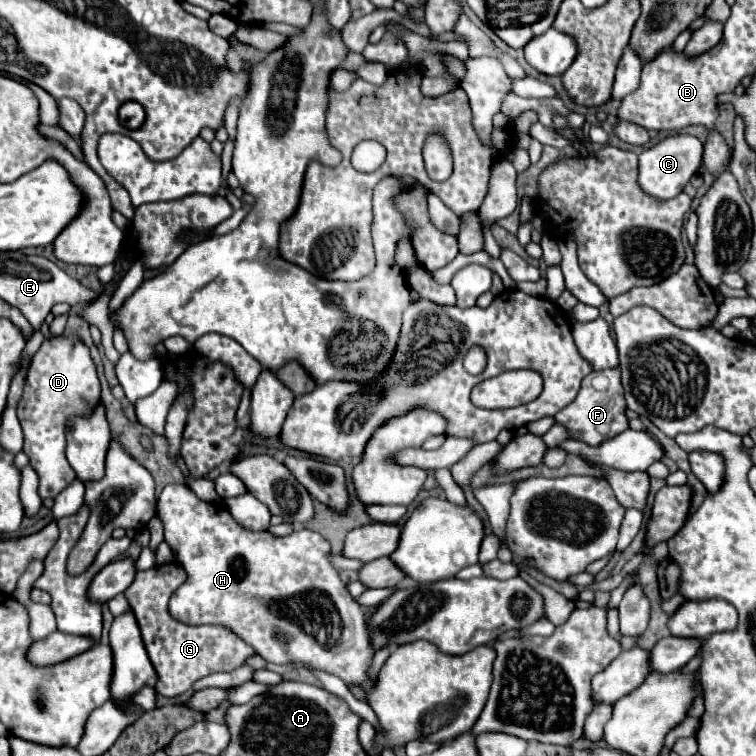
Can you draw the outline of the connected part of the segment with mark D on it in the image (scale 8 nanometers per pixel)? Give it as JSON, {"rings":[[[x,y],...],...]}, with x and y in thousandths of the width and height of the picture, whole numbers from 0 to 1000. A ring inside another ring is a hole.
{"rings":[[[79,444],[58,450],[45,468],[29,529],[24,534],[24,556],[32,569],[29,598],[40,606],[40,616],[53,632],[50,653],[56,661],[74,659],[101,632],[85,595],[87,595],[87,558],[95,553],[114,553],[132,532],[132,505],[116,460],[103,444]]]}

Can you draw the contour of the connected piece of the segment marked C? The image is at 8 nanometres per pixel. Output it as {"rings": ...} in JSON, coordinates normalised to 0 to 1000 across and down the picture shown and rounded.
{"rings":[[[913,177],[884,180],[876,188],[870,188],[868,193],[862,193],[847,204],[844,243],[860,259],[868,259],[876,265],[892,262],[905,251],[910,238],[921,230],[921,225],[926,222],[926,214],[929,214],[929,188],[921,180],[913,180]]]}

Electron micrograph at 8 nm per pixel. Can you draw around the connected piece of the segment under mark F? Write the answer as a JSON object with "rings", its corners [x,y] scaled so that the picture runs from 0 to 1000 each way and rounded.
{"rings":[[[804,487],[804,489],[780,492],[770,503],[770,513],[759,526],[759,532],[754,532],[733,553],[735,558],[746,561],[759,574],[762,582],[775,582],[778,587],[794,587],[796,582],[804,582],[807,577],[815,577],[817,571],[825,571],[831,566],[831,553],[825,542],[828,542],[828,529],[820,508],[820,487]]]}

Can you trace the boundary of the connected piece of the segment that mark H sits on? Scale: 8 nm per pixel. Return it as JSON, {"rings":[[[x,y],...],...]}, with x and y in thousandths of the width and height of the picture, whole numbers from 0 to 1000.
{"rings":[[[225,640],[225,643],[220,643],[214,648],[214,653],[212,653],[212,659],[209,659],[209,677],[206,680],[209,680],[209,685],[217,693],[217,717],[233,730],[233,743],[246,754],[246,762],[249,762],[246,770],[225,791],[225,812],[230,817],[235,817],[238,823],[246,823],[246,825],[288,825],[288,828],[296,828],[296,831],[307,833],[310,839],[320,841],[320,847],[325,852],[331,852],[352,876],[362,876],[362,878],[399,876],[399,878],[410,878],[415,884],[423,884],[423,886],[444,892],[458,905],[481,905],[487,899],[484,897],[484,884],[489,881],[495,860],[489,857],[489,847],[484,841],[481,810],[471,799],[471,794],[460,786],[455,770],[447,762],[447,754],[434,743],[431,733],[437,730],[437,720],[421,704],[399,698],[399,701],[389,701],[386,706],[373,709],[373,712],[357,706],[354,701],[349,701],[349,704],[325,704],[325,701],[320,701],[320,696],[315,696],[310,690],[304,677],[299,677],[299,672],[294,672],[291,667],[278,667],[278,664],[265,661],[246,640],[238,640],[238,643]]]}

